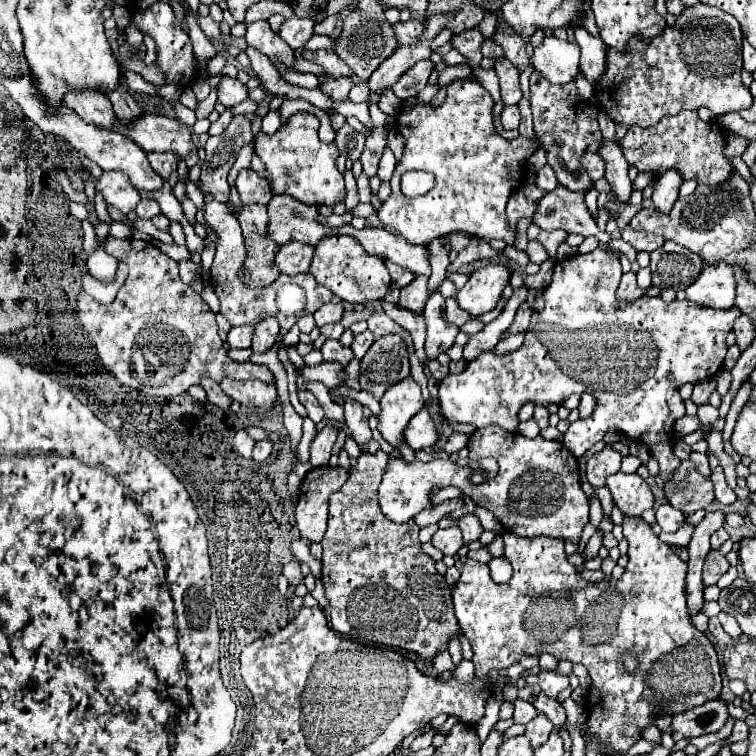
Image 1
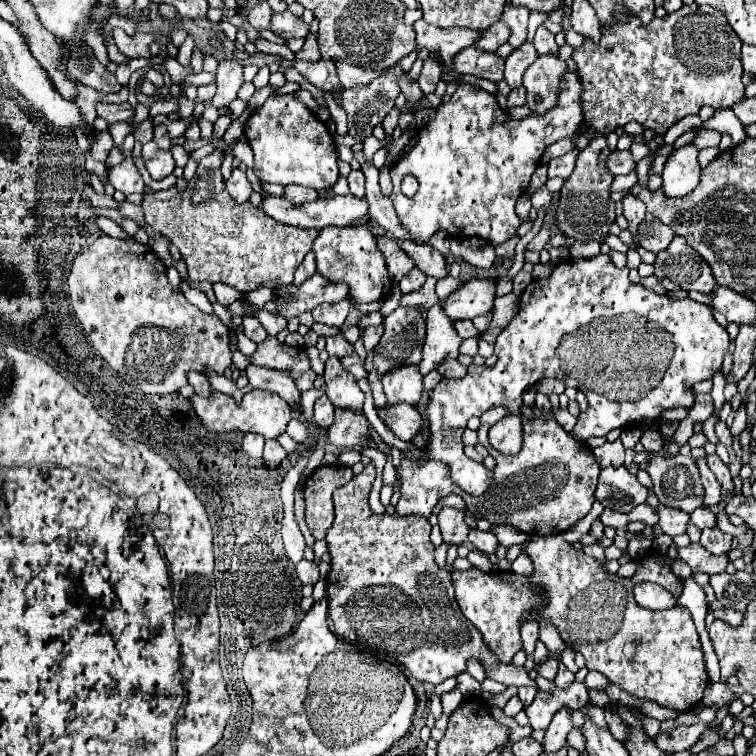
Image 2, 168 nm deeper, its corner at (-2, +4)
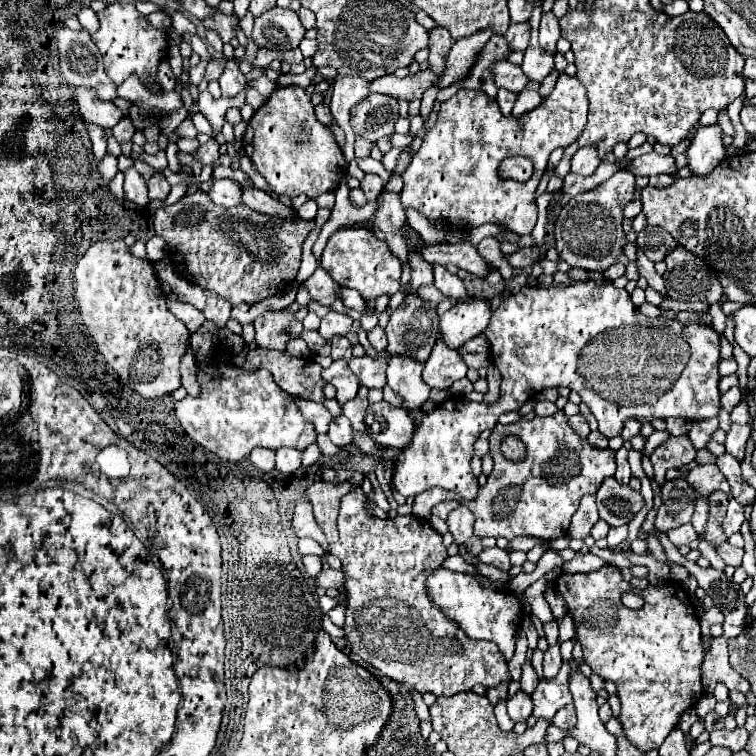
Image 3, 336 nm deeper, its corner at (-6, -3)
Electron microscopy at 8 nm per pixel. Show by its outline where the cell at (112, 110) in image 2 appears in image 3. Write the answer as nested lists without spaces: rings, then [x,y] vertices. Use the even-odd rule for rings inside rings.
[[[76,87],[76,89],[72,89],[72,93],[74,93],[74,101],[76,101],[82,117],[88,123],[100,125],[104,129],[112,129],[122,119],[122,111],[110,101],[100,101],[94,89]]]

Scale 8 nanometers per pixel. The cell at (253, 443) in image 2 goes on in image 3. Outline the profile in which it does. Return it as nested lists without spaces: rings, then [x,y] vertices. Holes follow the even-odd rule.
[[[254,449],[250,455],[252,465],[256,465],[262,471],[272,471],[274,469],[274,451],[272,449]]]

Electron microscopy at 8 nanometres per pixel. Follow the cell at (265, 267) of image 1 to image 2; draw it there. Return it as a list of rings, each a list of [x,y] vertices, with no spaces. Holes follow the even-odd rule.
[[[216,148],[212,154],[202,158],[194,178],[188,182],[188,188],[182,194],[176,192],[176,186],[170,190],[144,194],[142,208],[146,214],[146,222],[154,230],[168,236],[178,246],[178,250],[188,266],[188,276],[192,282],[200,282],[200,280],[224,282],[228,286],[238,288],[240,292],[250,292],[260,286],[274,290],[280,284],[290,284],[294,280],[294,272],[296,272],[298,264],[302,262],[306,252],[312,250],[312,242],[318,236],[318,230],[290,228],[288,224],[278,224],[274,218],[266,216],[250,201],[244,204],[234,202],[224,186],[224,178],[220,172],[222,160],[224,160],[224,152],[220,148]]]

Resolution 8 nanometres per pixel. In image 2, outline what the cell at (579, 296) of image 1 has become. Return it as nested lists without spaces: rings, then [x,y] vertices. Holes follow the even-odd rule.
[[[598,254],[594,258],[570,258],[570,260],[564,260],[560,262],[552,274],[544,280],[532,280],[526,290],[522,292],[520,296],[520,310],[518,314],[514,316],[514,320],[502,330],[502,334],[496,338],[496,344],[494,344],[494,352],[498,356],[498,362],[488,368],[488,366],[474,366],[470,364],[468,366],[468,372],[464,378],[442,378],[436,388],[432,390],[432,398],[428,402],[428,420],[430,420],[430,442],[428,442],[428,454],[426,458],[432,458],[432,460],[440,460],[440,462],[446,462],[450,466],[450,474],[452,474],[452,480],[466,492],[466,494],[472,494],[472,496],[480,496],[484,494],[493,482],[493,472],[489,469],[483,469],[481,463],[469,459],[464,454],[464,446],[462,443],[462,432],[466,428],[466,422],[472,418],[472,416],[482,416],[486,410],[494,408],[494,406],[502,406],[508,410],[508,416],[502,418],[500,422],[496,422],[492,428],[490,428],[490,444],[496,446],[496,450],[500,450],[502,454],[516,454],[522,446],[522,392],[528,388],[528,386],[534,386],[538,384],[540,380],[544,378],[556,378],[560,380],[564,386],[574,386],[578,390],[582,390],[586,396],[588,396],[588,410],[584,414],[578,416],[578,422],[572,430],[572,436],[578,440],[578,442],[586,442],[588,438],[592,436],[606,436],[610,430],[614,428],[626,428],[626,426],[634,426],[634,424],[640,424],[642,420],[660,420],[662,412],[664,410],[670,410],[670,408],[692,408],[694,404],[694,394],[692,394],[692,384],[694,382],[700,382],[700,380],[708,380],[712,378],[720,368],[722,368],[722,360],[728,352],[728,344],[730,344],[730,338],[728,338],[728,332],[714,320],[714,314],[712,314],[712,308],[708,304],[702,304],[702,302],[696,302],[692,298],[682,298],[682,300],[674,300],[670,296],[660,296],[648,288],[644,288],[642,284],[632,284],[628,280],[628,268],[616,268],[610,260],[608,254]]]

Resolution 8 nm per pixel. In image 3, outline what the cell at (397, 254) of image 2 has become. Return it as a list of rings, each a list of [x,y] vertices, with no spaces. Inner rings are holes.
[[[384,191],[382,193],[382,203],[374,213],[374,225],[386,233],[386,241],[390,245],[390,251],[404,263],[408,259],[408,247],[402,239],[400,227],[406,221],[404,215],[404,207],[400,203],[400,195],[392,193],[392,191]]]

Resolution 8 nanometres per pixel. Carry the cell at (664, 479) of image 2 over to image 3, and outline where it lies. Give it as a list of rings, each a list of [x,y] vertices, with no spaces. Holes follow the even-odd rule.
[[[684,477],[666,481],[662,489],[662,505],[658,509],[654,525],[656,529],[666,533],[684,523],[690,523],[696,503],[696,491],[686,483]]]

